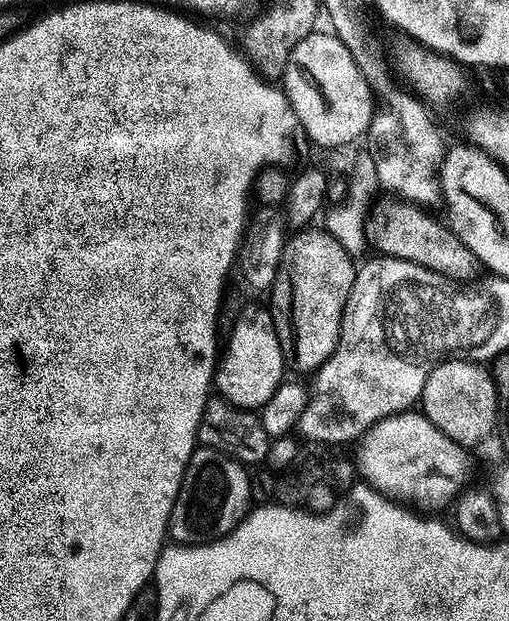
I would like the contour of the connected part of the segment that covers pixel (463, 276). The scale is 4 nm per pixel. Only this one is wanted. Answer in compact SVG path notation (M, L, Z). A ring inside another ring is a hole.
M402 201L387 202L391 203L383 203L379 208L376 206L369 219L369 239L378 254L413 261L458 283L474 283L480 278L481 264L477 253L457 238L446 222L438 223L433 216L423 212L426 210L416 209Z

